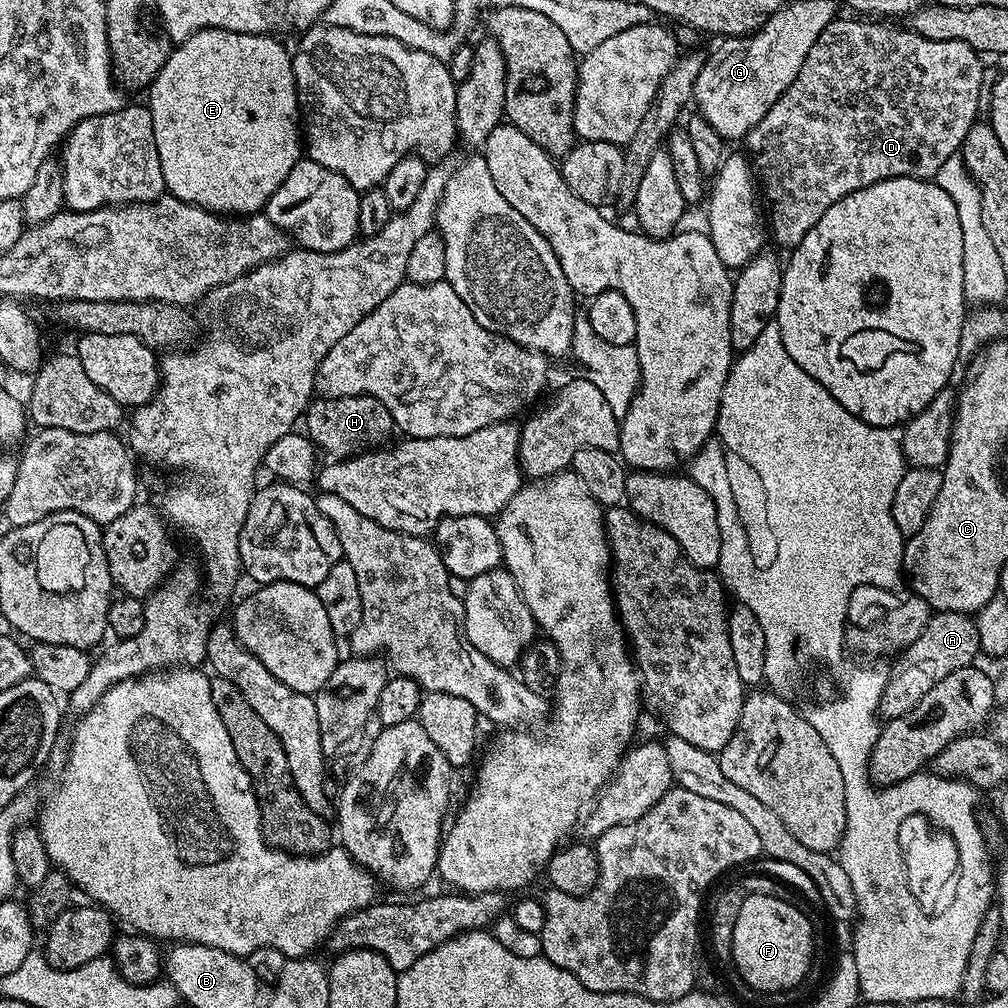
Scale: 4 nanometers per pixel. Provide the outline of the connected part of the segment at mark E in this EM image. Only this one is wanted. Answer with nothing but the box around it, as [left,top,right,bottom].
[146,28,302,218]

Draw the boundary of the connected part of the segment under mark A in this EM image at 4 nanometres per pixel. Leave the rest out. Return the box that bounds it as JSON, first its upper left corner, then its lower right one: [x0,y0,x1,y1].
[880,612,981,720]

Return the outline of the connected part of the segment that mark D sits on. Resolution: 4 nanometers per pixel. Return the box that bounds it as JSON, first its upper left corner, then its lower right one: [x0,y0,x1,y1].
[746,19,984,250]

